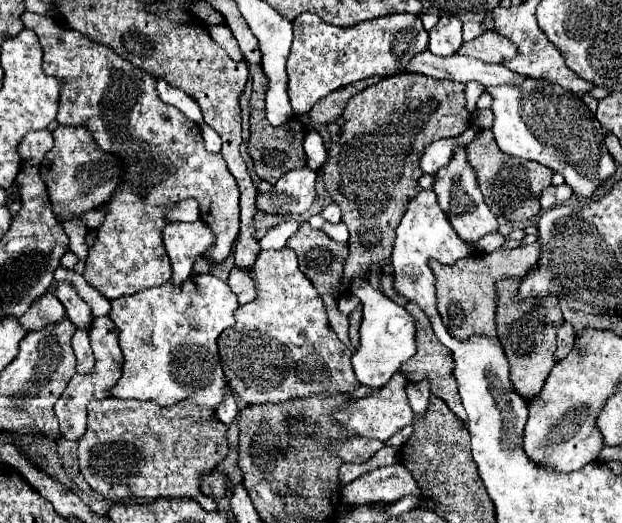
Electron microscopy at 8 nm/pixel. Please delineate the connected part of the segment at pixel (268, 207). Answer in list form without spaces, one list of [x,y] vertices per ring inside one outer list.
[[[308,166],[284,174],[270,192],[260,192],[256,196],[256,210],[264,214],[292,216],[304,214],[314,202],[316,172]]]

